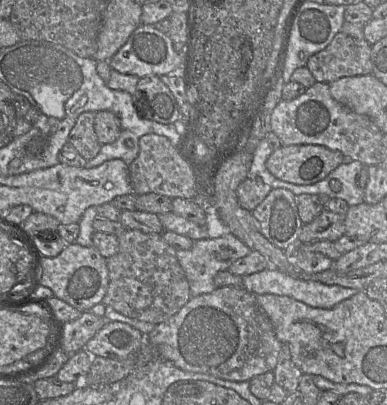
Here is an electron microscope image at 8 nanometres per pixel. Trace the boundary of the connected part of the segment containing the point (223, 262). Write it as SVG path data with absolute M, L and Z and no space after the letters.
M230 232L216 238L193 241L192 248L189 250L177 250L176 257L188 280L191 297L213 292L216 289L215 275L228 270L236 260L245 257L250 251L247 245Z

